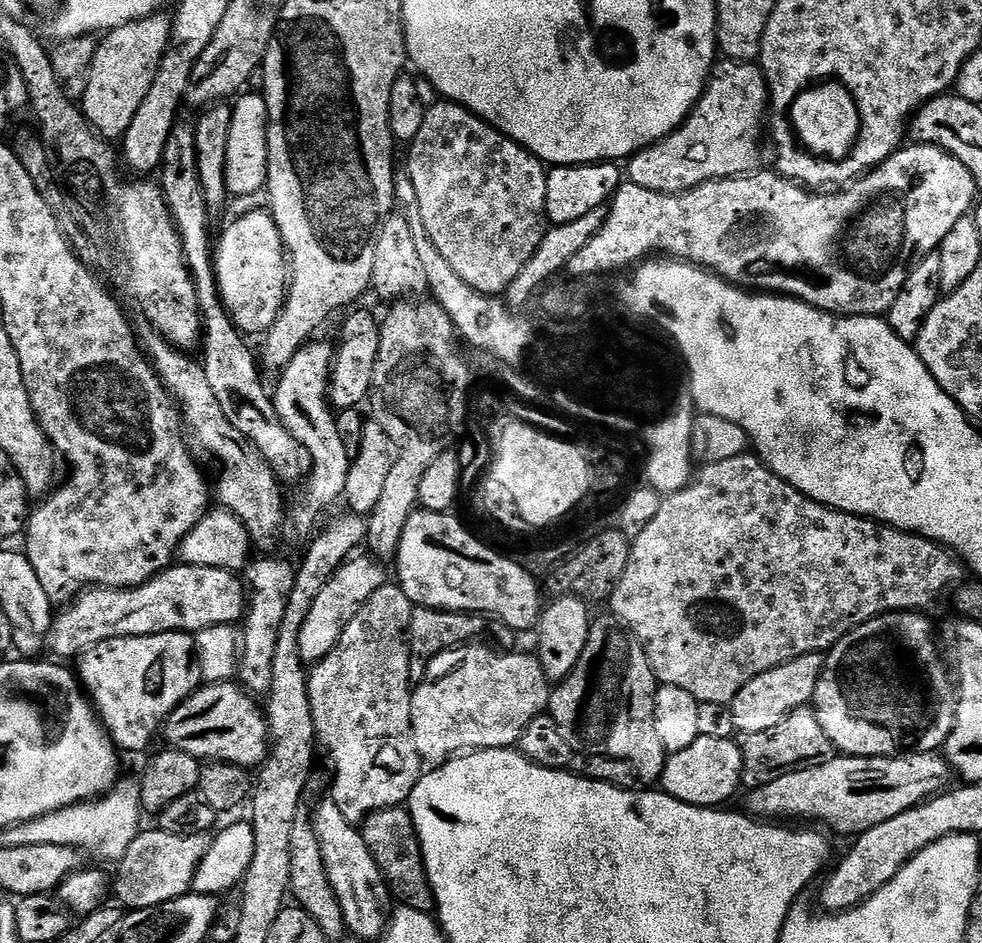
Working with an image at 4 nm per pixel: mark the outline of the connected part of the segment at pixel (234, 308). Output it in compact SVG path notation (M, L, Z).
M271 211L248 212L240 216L220 236L220 244L214 248L214 271L217 286L220 288L221 302L241 333L257 332L263 334L278 318L288 296L288 282L290 279L290 261L284 246L284 239Z

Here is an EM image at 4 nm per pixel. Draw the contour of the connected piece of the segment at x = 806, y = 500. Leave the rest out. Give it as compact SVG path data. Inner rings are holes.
M755 454L704 464L701 469L701 472L699 469L693 475L687 486L664 496L658 515L649 522L646 530L642 530L642 534L638 534L631 541L630 562L626 562L626 570L610 597L611 615L617 616L628 627L628 631L644 645L644 653L657 681L686 690L686 694L690 694L701 704L718 702L731 705L742 686L758 678L758 674L766 674L766 670L774 670L799 656L830 650L847 632L853 632L858 625L872 620L882 612L927 609L927 604L935 596L942 595L944 591L945 595L961 579L962 561L944 545L936 543L935 540L927 540L925 536L916 536L912 532L903 532L901 528L881 524L879 520L870 520L866 516L855 516L819 504L794 486L790 486L790 482L775 476Z

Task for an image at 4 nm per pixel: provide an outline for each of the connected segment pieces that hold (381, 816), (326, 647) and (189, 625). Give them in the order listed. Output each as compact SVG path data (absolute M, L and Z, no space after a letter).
M407 807L374 810L374 814L364 819L362 831L366 846L370 846L370 854L374 854L374 862L378 862L378 870L382 870L395 903L410 910L435 913L436 899L426 874L422 846L416 833L414 818Z
M353 555L336 571L332 580L326 582L322 594L318 594L314 606L310 606L310 614L306 614L306 623L302 625L302 634L298 634L298 650L305 665L316 664L322 658L326 658L326 654L330 654L334 646L338 646L338 638L342 638L342 630L346 630L350 618L354 618L358 610L362 610L362 606L372 597L374 590L386 583L385 565L371 555L360 555Z
M183 562L159 572L145 584L136 588L102 588L93 586L80 593L70 604L65 604L55 613L52 622L52 633L48 636L47 647L52 648L53 657L79 657L81 652L98 646L98 642L106 642L110 638L123 636L149 636L150 634L166 634L167 632L187 632L197 634L208 627L222 624L236 626L246 615L246 584L237 573L222 570L214 566L194 566Z

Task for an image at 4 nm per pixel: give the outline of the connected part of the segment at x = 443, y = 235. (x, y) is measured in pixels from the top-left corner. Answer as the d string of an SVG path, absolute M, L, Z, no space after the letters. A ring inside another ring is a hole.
M437 102L428 108L426 118L422 122L422 130L418 130L418 138L411 140L409 148L412 149L408 152L406 171L408 177L414 182L414 191L418 194L422 222L426 226L426 234L430 238L430 242L434 242L434 246L438 246L442 258L446 258L446 262L450 262L450 270L454 270L454 274L458 274L458 278L462 278L462 282L466 282L466 286L478 290L483 296L499 297L504 294L521 273L526 262L530 262L544 238L546 221L548 220L548 211L546 210L548 172L544 161L539 160L532 152L528 152L518 142L514 142L505 132L499 132L494 125L487 124L485 120L481 120L480 117L475 116L460 104L451 102Z

